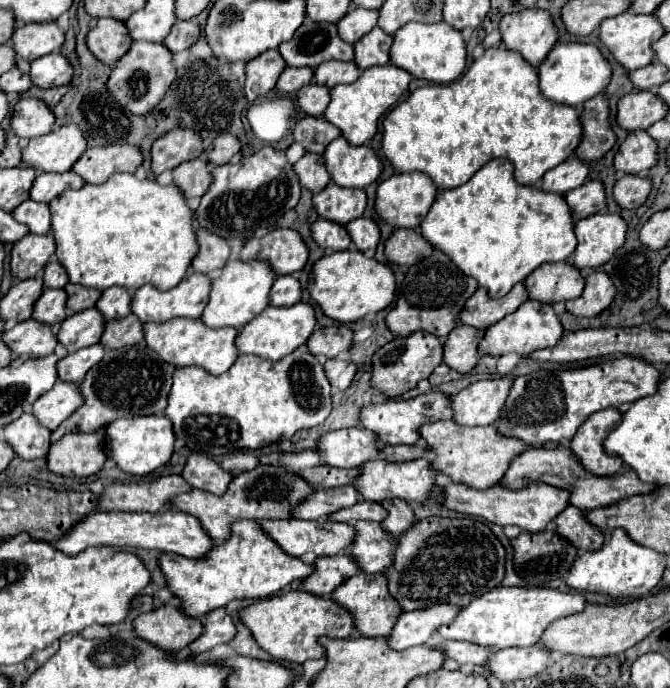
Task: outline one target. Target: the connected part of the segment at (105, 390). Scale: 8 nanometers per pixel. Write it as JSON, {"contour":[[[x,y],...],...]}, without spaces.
{"contour":[[[145,343],[107,351],[79,383],[83,405],[71,415],[71,433],[95,433],[119,417],[163,415],[173,371],[175,367],[165,363],[155,351],[145,347]]]}

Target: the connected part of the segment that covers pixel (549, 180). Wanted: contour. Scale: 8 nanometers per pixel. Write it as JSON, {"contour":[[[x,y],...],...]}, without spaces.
{"contour":[[[569,157],[567,161],[563,161],[561,165],[549,169],[543,179],[539,181],[539,189],[541,191],[547,191],[547,193],[559,193],[559,195],[565,195],[567,191],[579,187],[585,183],[587,179],[587,165],[577,159],[577,157]]]}

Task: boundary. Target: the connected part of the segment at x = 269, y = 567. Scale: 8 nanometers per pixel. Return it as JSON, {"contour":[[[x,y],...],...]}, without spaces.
{"contour":[[[253,519],[233,523],[233,539],[217,545],[213,555],[183,559],[181,555],[163,553],[159,563],[167,577],[167,585],[177,597],[181,597],[181,607],[191,617],[203,617],[235,599],[265,599],[295,579],[305,581],[315,571],[313,563],[303,563],[299,557],[287,555]]]}

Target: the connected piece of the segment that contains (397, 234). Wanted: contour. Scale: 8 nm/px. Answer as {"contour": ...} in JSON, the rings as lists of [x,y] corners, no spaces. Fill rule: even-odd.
{"contour":[[[395,229],[391,237],[385,241],[385,257],[397,265],[415,265],[431,255],[429,243],[421,239],[421,235],[413,229]]]}

